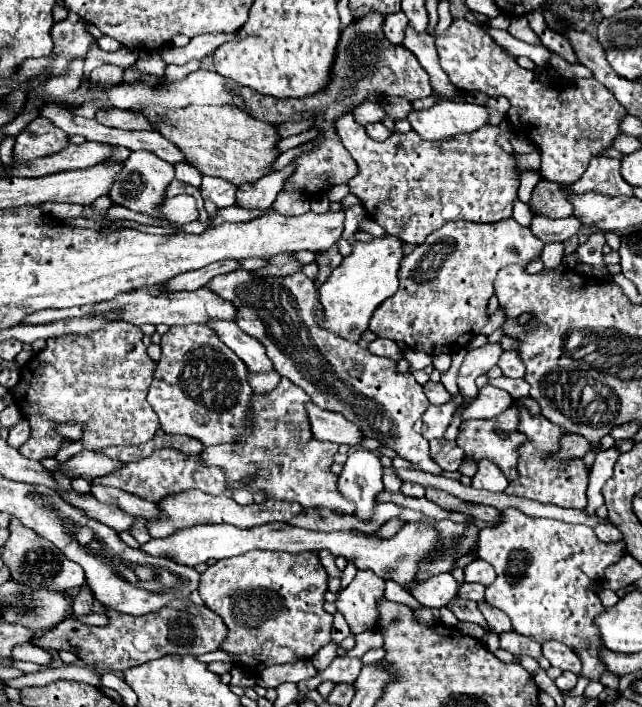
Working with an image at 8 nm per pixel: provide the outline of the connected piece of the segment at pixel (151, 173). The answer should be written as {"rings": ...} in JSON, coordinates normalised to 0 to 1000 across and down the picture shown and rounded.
{"rings":[[[213,212],[213,215],[204,215],[204,221],[195,226],[192,240],[182,246],[179,260],[170,269],[170,280],[182,291],[229,303],[229,306],[245,308],[245,311],[254,311],[254,303],[245,294],[257,286],[257,266],[266,260],[269,252],[273,252],[273,238],[263,229],[251,226],[238,215]]]}

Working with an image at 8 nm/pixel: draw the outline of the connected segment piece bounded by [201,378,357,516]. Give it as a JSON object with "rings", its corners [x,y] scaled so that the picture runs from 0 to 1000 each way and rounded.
{"rings":[[[438,535],[428,552],[391,560],[388,617],[372,625],[350,625],[319,634],[313,639],[313,653],[319,659],[350,665],[357,696],[379,690],[382,676],[391,676],[388,690],[394,699],[413,696],[416,704],[466,710],[472,719],[509,719],[544,730],[553,727],[553,713],[531,702],[525,693],[525,670],[516,668],[519,645],[528,631],[488,620],[475,577],[481,569],[484,563],[466,546],[456,546],[447,535]]]}

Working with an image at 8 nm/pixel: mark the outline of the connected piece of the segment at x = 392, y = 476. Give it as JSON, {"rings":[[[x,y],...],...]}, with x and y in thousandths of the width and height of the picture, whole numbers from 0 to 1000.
{"rings":[[[600,662],[600,665],[597,665],[597,685],[600,685],[600,693],[609,693],[609,696],[625,690],[625,679],[621,679],[621,673],[615,670],[612,662]]]}

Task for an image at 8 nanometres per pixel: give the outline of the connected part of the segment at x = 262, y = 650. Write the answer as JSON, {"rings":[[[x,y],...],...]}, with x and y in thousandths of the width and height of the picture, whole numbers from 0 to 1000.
{"rings":[[[391,778],[375,786],[347,789],[332,795],[316,812],[310,840],[322,860],[329,860],[350,880],[357,897],[341,914],[354,925],[366,925],[366,939],[385,953],[403,956],[403,950],[425,939],[456,939],[463,934],[481,934],[488,925],[516,908],[519,871],[503,863],[509,837],[509,809],[497,798],[494,784],[447,784],[447,781],[410,781]]]}

